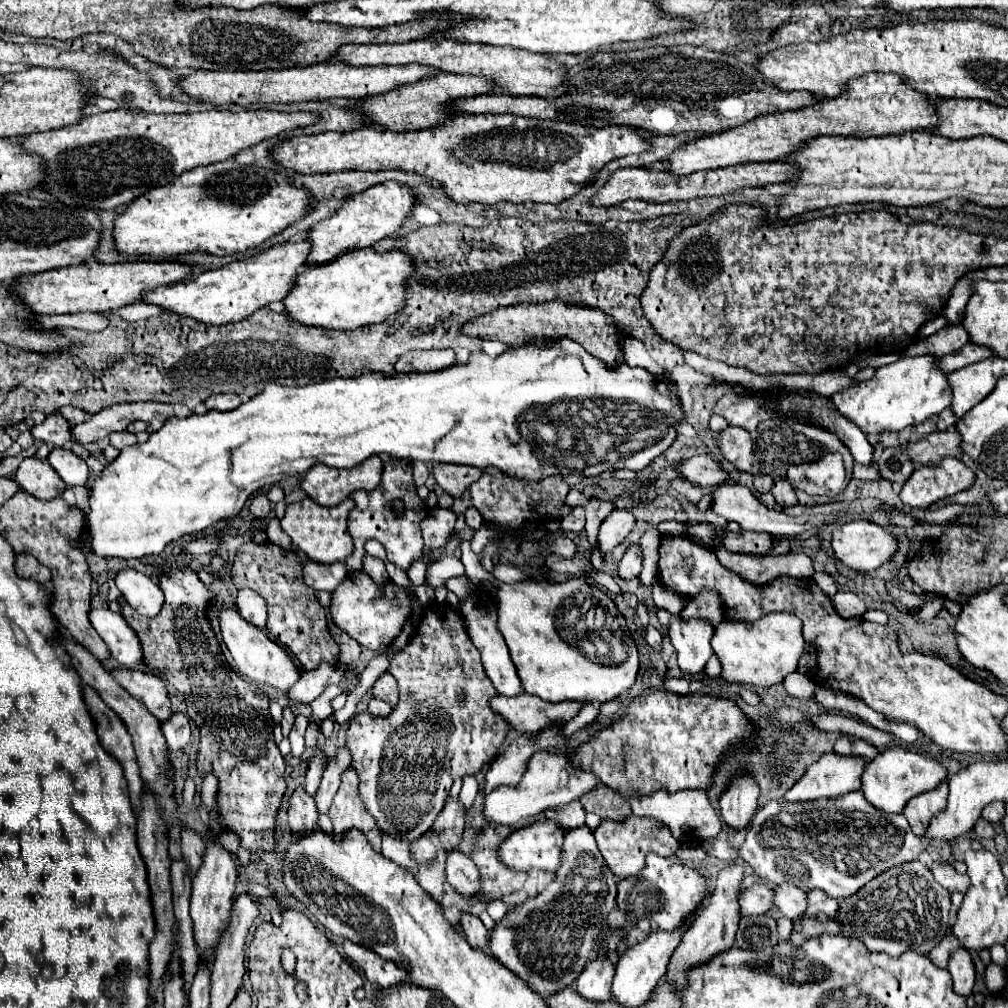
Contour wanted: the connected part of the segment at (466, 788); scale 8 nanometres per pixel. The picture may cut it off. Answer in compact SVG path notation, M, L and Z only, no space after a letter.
M466 776L464 778L464 786L462 786L462 792L460 792L460 800L464 802L464 806L466 806L466 810L470 808L470 796L476 796L478 794L478 782L476 782L476 778L474 776Z

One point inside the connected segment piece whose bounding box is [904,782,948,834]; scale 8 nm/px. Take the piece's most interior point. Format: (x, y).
(918, 810)

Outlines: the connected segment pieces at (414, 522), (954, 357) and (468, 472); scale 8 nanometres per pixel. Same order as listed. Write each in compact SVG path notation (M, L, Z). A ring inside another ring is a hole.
M396 458L384 462L380 484L374 490L356 490L350 494L350 498L354 500L356 506L352 508L350 518L348 518L348 530L354 542L354 552L344 562L348 572L362 570L362 558L366 556L364 546L368 540L378 540L386 548L388 562L402 568L404 572L412 566L412 562L424 556L424 540L420 532L420 522L428 516L428 508L426 508L426 502L416 494L416 484L412 478L412 462L396 460ZM396 500L400 500L404 506L400 514L396 514L394 510Z
M970 342L970 344L966 344L964 348L956 350L954 354L942 356L940 366L944 368L944 372L954 372L956 368L962 368L962 366L966 366L966 364L978 362L978 360L982 360L982 358L994 358L994 350Z
M436 464L432 468L432 474L440 488L444 488L452 498L460 498L468 486L478 480L482 470L462 464Z

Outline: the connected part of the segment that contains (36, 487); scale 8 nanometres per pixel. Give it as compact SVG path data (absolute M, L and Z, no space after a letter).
M36 456L26 458L20 468L16 470L16 482L22 490L28 494L40 498L40 500L52 500L62 494L66 484L62 484L62 478L54 472L54 468Z

